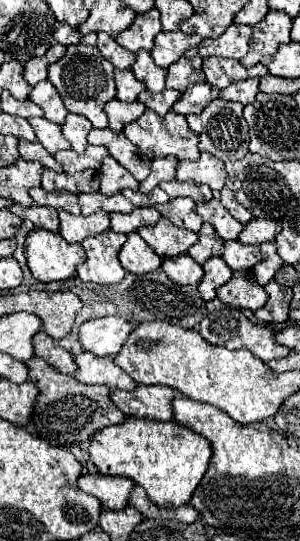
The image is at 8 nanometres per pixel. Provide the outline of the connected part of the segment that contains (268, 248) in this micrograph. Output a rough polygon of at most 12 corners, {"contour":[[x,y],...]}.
{"contour":[[274,242],[260,246],[262,260],[254,266],[260,286],[266,286],[284,266]]}

